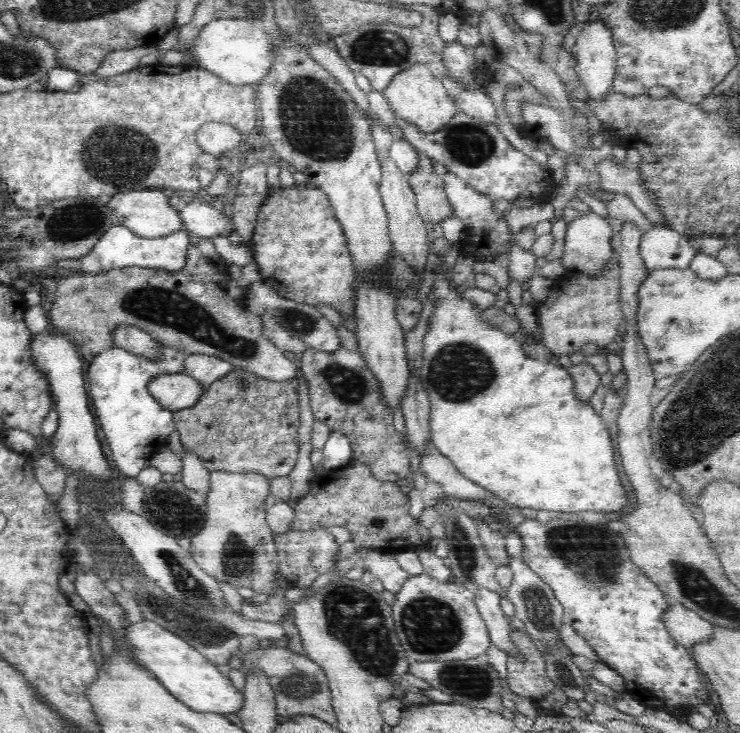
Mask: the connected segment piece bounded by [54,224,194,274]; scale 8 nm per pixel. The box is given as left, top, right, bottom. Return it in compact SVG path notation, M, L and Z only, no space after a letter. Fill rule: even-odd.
M116 224L112 225L94 245L94 248L80 258L68 258L54 264L59 268L74 269L80 273L103 273L108 270L139 266L145 269L160 269L165 272L178 273L186 268L188 250L194 243L190 233L184 228L175 230L166 236L146 238L134 234L130 229Z

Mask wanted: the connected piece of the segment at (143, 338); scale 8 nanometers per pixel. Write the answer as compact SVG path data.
M131 325L119 326L113 332L113 341L116 347L124 347L128 351L144 355L144 357L157 355L161 347L157 340L147 332Z

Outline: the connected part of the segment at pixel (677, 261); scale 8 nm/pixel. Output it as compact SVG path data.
M664 224L656 225L654 228L642 233L639 251L648 272L656 269L688 269L691 258L698 253L690 246L687 237L670 227L666 227Z

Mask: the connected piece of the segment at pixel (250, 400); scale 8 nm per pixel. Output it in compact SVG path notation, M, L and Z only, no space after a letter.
M234 368L226 376L210 384L204 396L193 407L173 411L175 429L185 450L195 454L208 471L260 471L268 479L292 475L298 460L300 417L298 410L298 380L276 382Z

